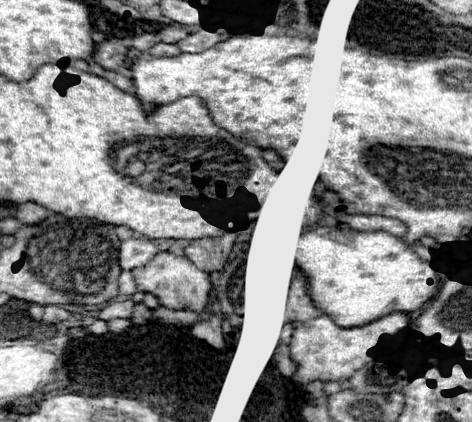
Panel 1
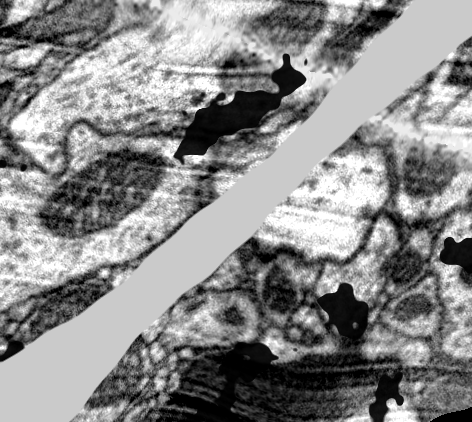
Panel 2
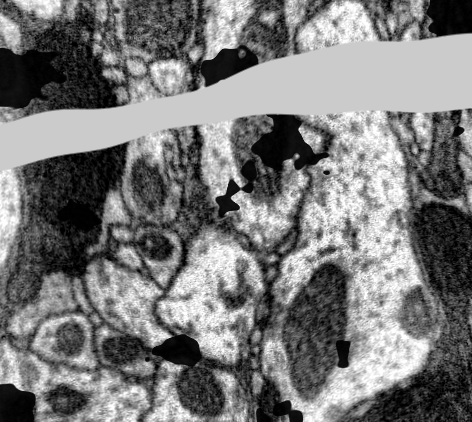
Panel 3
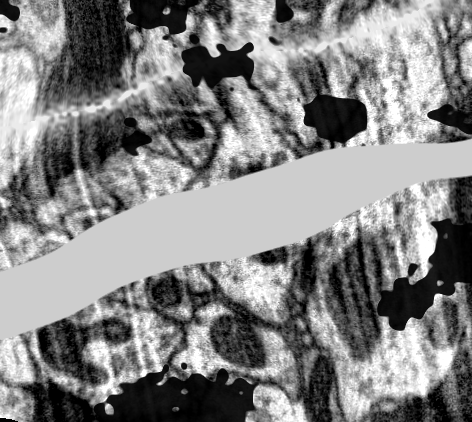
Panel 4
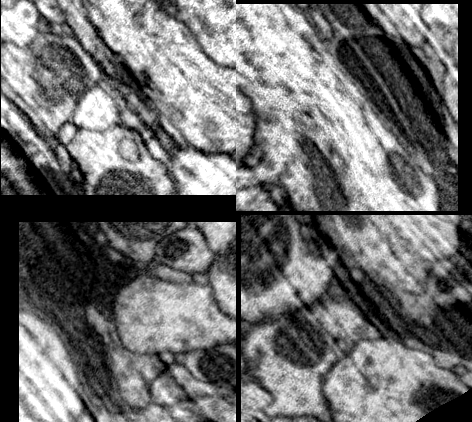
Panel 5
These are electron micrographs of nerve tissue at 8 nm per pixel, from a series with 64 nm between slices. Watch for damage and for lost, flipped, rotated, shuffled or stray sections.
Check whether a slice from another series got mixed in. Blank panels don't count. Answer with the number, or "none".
none

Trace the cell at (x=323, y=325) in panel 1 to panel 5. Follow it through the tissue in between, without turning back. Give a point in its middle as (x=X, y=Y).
(x=150, y=315)

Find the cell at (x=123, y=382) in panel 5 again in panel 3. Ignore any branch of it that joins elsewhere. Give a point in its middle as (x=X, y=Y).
(x=54, y=296)

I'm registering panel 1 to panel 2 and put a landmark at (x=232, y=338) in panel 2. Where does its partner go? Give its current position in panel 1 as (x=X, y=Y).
(x=189, y=311)

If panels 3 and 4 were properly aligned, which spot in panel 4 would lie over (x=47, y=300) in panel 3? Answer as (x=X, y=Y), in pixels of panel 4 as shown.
(x=68, y=198)

